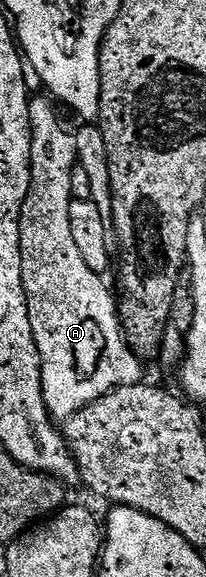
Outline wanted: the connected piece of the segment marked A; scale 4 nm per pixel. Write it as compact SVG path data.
M47 95L35 96L26 104L26 117L32 127L32 181L28 184L28 193L25 196L23 193L18 204L18 270L22 274L22 286L28 303L30 330L40 355L44 401L53 421L63 422L107 392L141 383L145 379L145 365L124 341L118 300L113 289L111 292L104 285L105 277L101 273L86 266L70 231L70 206L74 199L72 172L78 167L75 135L64 129L56 113L57 105Z

